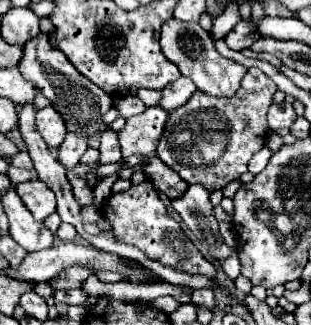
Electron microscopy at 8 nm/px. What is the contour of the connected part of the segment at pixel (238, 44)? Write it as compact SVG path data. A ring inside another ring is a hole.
M241 19L225 37L225 43L229 45L229 49L235 51L243 51L249 49L257 39L261 37L261 33L257 33L257 29L253 29L253 25L247 19Z

